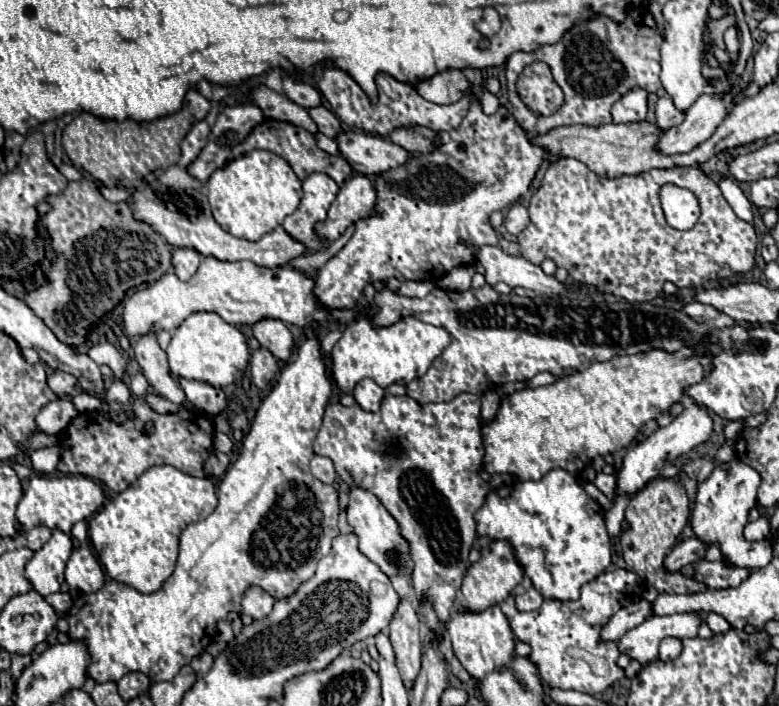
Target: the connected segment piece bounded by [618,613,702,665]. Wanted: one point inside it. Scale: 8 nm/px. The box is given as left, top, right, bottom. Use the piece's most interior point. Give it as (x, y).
(642, 642)

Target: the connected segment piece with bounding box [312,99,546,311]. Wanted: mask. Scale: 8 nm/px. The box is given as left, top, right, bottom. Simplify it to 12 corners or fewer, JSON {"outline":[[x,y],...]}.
{"outline":[[476,99],[444,145],[376,177],[316,273],[322,309],[440,281],[498,245],[490,213],[546,151]]}

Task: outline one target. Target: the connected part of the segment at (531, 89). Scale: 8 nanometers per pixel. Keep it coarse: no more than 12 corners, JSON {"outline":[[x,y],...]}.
{"outline":[[542,61],[524,67],[516,89],[536,115],[554,115],[564,93]]}

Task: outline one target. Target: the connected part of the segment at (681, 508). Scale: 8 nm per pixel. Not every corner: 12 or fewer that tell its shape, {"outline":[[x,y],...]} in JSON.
{"outline":[[676,479],[650,481],[626,507],[622,557],[660,593],[702,583],[662,573],[690,513]]}

